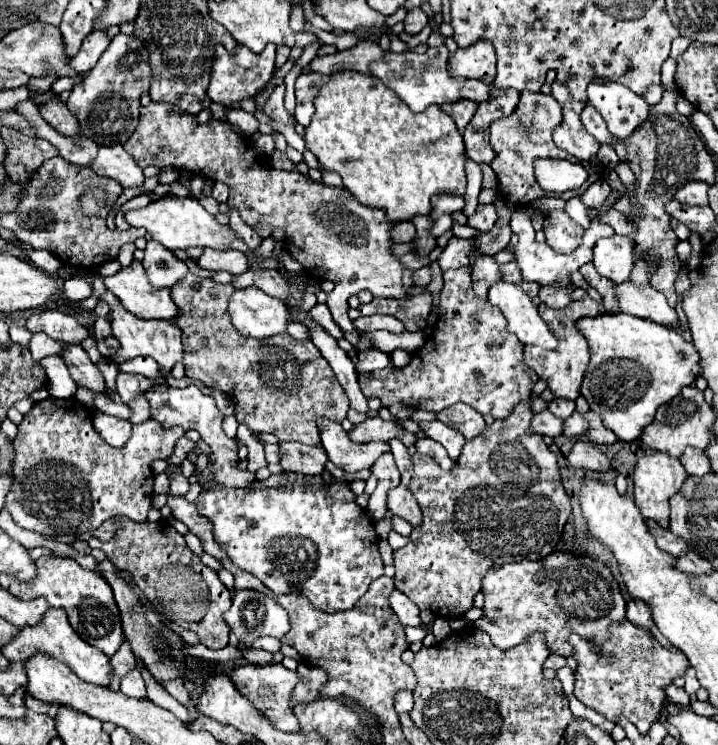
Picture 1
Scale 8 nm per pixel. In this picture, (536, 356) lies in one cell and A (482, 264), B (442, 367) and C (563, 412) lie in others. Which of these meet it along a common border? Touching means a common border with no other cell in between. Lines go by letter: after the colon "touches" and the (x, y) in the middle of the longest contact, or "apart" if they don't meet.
A: apart
B: touches (527, 364)
C: touches (564, 398)

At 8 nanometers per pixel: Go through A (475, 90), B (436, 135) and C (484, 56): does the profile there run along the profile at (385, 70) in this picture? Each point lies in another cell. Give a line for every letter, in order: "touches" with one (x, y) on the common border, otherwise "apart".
A: touches (462, 88)
B: touches (400, 98)
C: touches (448, 71)

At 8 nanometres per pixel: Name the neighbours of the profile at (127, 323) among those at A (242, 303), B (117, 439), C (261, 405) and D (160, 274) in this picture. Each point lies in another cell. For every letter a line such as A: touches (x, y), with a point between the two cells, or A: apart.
A: apart
B: apart
C: touches (177, 325)
D: apart

